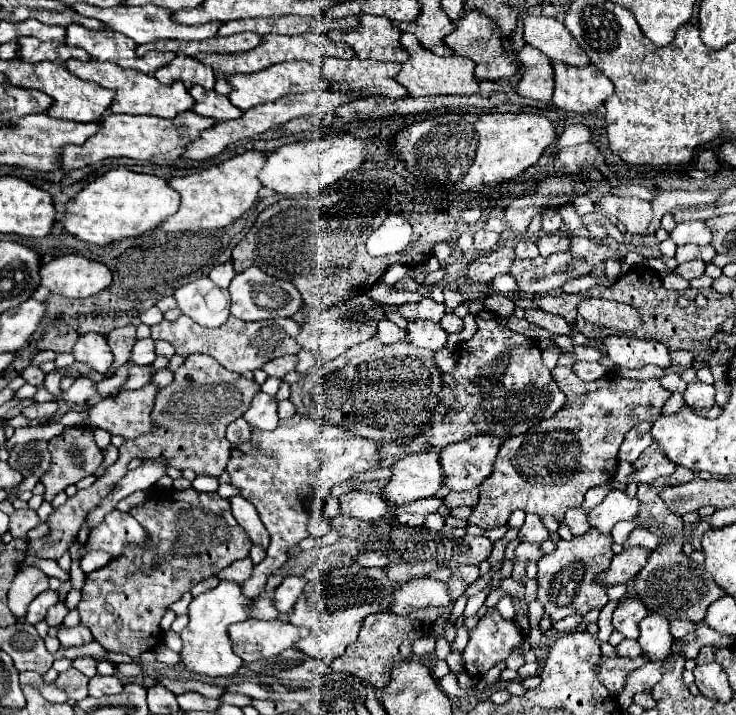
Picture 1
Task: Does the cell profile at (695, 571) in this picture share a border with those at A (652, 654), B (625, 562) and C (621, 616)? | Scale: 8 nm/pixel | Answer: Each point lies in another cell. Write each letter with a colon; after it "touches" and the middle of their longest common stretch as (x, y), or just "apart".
A: touches (659, 615)
B: touches (643, 566)
C: touches (643, 603)

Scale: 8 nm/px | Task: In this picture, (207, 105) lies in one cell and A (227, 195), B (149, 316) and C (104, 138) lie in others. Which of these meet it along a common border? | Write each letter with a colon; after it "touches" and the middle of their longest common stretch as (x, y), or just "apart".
A: apart
B: apart
C: touches (203, 115)

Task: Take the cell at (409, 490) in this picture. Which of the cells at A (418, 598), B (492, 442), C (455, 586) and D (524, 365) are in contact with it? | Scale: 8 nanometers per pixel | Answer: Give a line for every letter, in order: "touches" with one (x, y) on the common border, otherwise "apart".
A: apart
B: touches (441, 466)
C: apart
D: touches (418, 453)

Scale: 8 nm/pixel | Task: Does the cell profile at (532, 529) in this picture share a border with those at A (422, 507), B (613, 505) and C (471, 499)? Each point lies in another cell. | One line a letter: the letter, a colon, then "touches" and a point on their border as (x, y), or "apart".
A: apart
B: apart
C: apart

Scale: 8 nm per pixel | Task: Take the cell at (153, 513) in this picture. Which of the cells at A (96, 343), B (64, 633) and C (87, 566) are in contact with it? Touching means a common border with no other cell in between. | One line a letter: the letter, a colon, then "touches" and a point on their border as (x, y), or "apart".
A: apart
B: touches (89, 629)
C: touches (97, 569)

